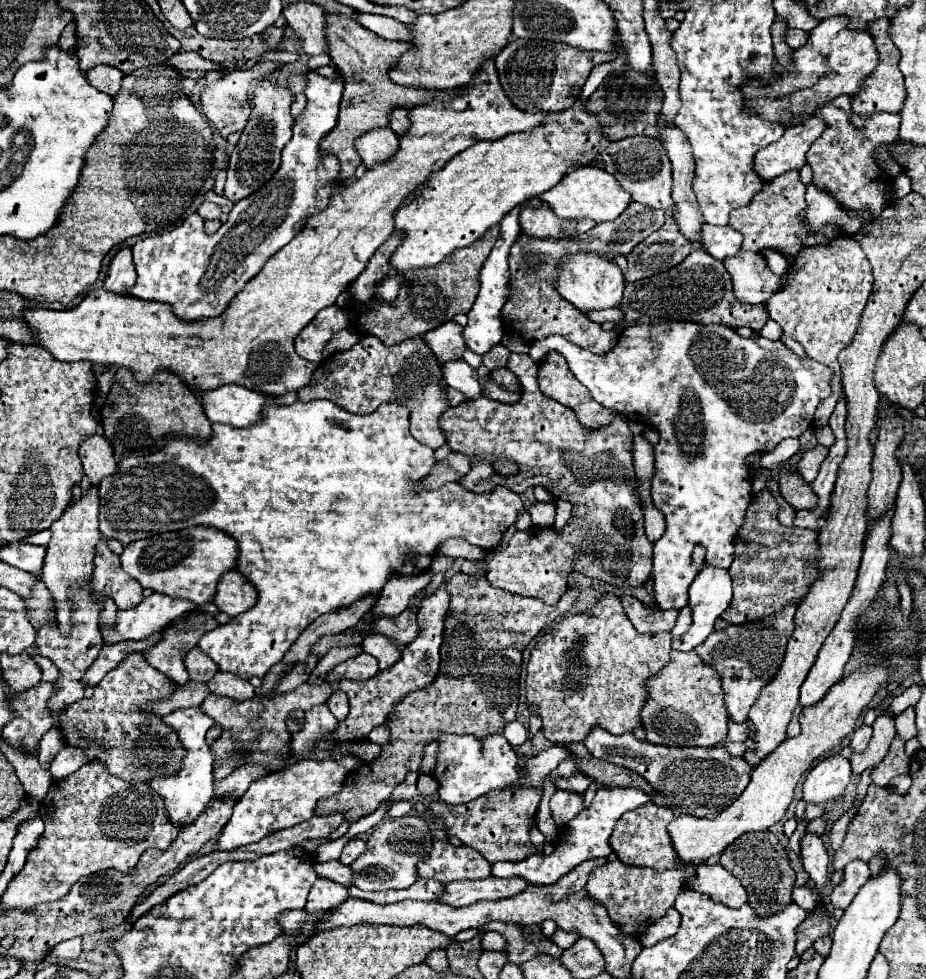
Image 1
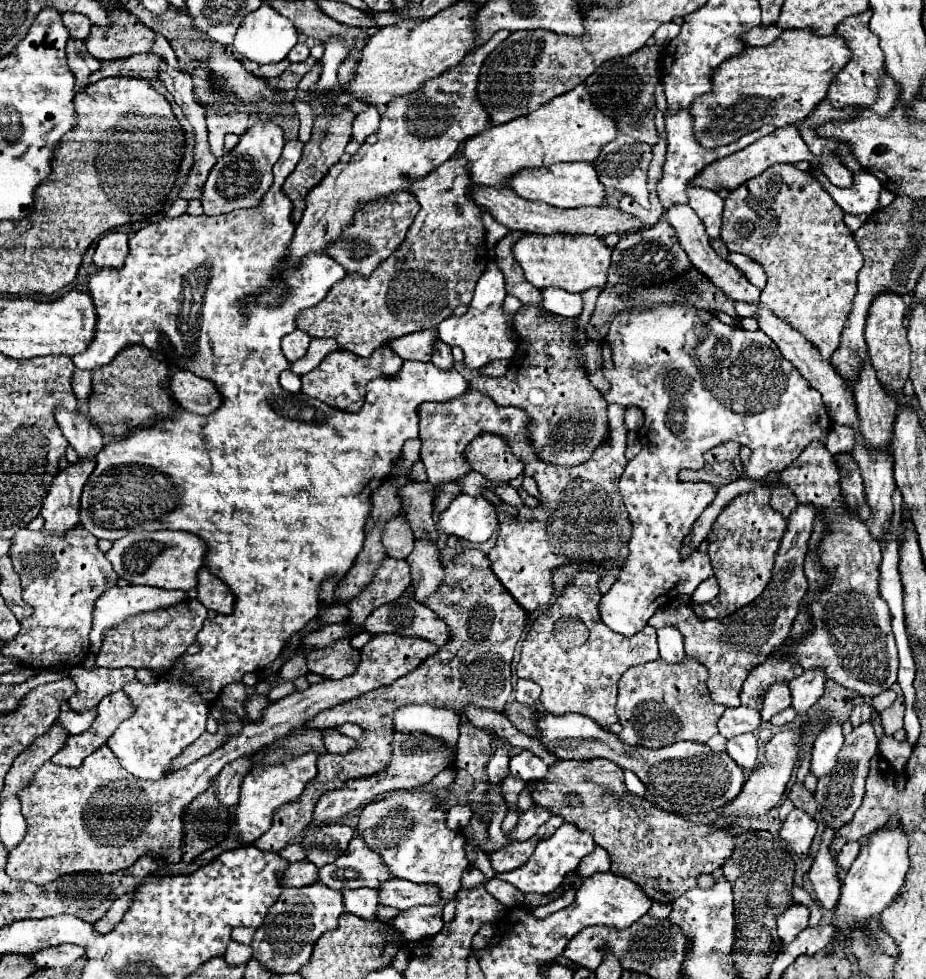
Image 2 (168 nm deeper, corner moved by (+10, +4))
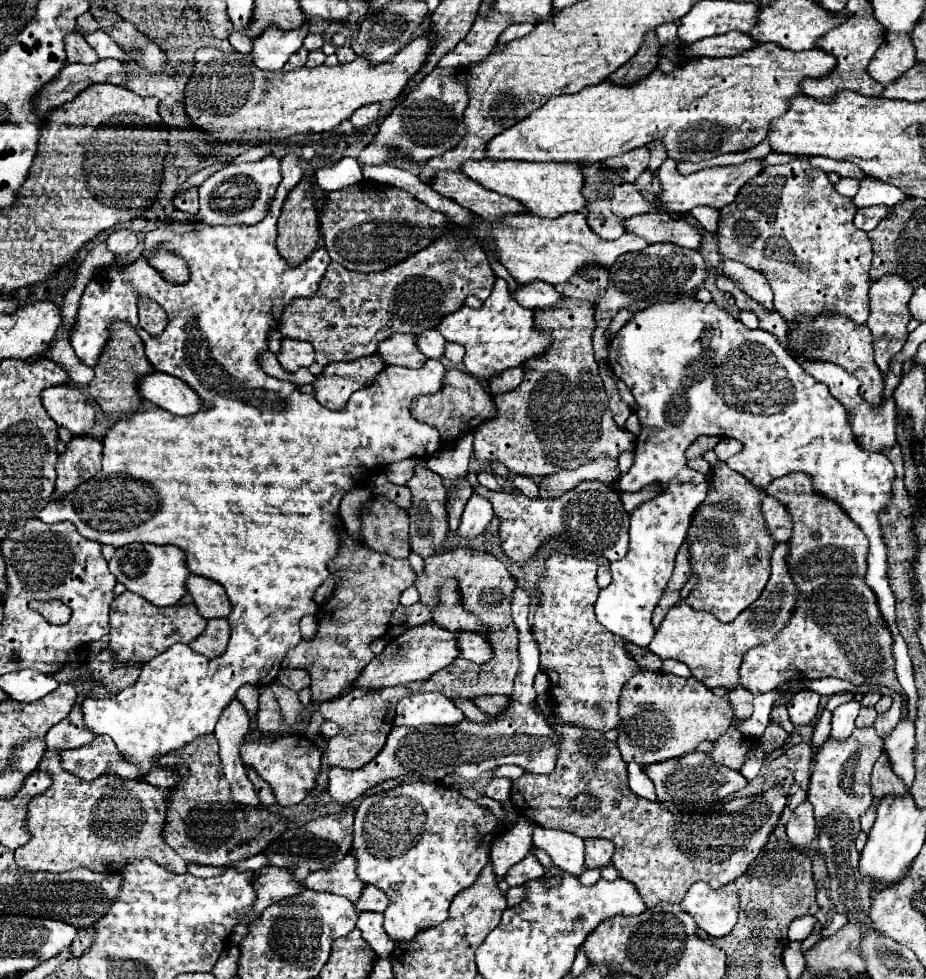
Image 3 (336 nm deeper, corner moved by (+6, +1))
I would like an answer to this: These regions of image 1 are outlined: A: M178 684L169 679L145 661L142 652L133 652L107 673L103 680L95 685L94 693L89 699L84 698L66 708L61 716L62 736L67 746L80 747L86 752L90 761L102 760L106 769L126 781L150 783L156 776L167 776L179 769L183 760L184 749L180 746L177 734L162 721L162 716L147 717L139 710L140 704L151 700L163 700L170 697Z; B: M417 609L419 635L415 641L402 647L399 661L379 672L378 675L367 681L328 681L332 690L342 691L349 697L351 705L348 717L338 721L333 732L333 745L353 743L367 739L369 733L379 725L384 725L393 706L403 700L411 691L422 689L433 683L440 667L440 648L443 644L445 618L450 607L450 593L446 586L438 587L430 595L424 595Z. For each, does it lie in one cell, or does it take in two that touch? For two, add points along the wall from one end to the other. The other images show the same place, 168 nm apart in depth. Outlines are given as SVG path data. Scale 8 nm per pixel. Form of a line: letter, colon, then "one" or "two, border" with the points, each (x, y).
A: one
B: one

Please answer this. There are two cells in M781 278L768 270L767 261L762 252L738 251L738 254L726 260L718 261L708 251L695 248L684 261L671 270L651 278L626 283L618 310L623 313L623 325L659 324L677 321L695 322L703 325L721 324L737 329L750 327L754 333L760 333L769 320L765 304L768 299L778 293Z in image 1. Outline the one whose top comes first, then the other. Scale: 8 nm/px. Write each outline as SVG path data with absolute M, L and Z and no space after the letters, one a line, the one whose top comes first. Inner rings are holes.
M700 247L667 272L626 283L618 310L623 313L625 327L684 321L703 325L721 324L732 329L745 326L750 327L754 333L760 333L770 318L765 304L739 301L733 291L732 277L723 262Z
M738 251L738 254L723 260L724 267L732 277L732 287L739 301L747 304L766 304L768 299L778 293L781 278L768 270L767 261L762 252Z

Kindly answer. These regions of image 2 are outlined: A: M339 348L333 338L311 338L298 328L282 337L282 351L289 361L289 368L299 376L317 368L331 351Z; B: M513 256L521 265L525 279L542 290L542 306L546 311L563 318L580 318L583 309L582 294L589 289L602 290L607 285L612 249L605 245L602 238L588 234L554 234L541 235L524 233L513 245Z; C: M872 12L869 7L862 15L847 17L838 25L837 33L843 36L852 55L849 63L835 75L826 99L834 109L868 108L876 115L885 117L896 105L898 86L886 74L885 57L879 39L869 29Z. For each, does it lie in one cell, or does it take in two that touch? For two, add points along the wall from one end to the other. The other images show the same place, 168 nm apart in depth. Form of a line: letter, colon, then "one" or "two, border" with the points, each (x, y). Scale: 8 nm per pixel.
A: two, border (312, 338), (304, 355), (289, 363)
B: two, border (541, 289), (554, 286), (581, 294)
C: two, border (885, 73), (880, 78), (879, 94), (868, 108)

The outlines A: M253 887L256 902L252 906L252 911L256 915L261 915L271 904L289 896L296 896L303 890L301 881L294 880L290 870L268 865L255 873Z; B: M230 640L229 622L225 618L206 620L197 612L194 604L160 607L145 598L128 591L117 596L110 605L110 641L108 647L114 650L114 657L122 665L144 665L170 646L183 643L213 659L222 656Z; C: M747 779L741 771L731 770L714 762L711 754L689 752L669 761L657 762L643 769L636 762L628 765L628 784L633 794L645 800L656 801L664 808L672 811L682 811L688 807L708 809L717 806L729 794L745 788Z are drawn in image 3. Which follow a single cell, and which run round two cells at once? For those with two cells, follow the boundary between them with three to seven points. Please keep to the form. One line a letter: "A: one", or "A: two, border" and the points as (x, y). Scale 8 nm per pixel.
A: one
B: two, border (207, 620), (202, 631), (187, 644)
C: two, border (645, 769), (644, 771), (654, 787), (656, 800)

